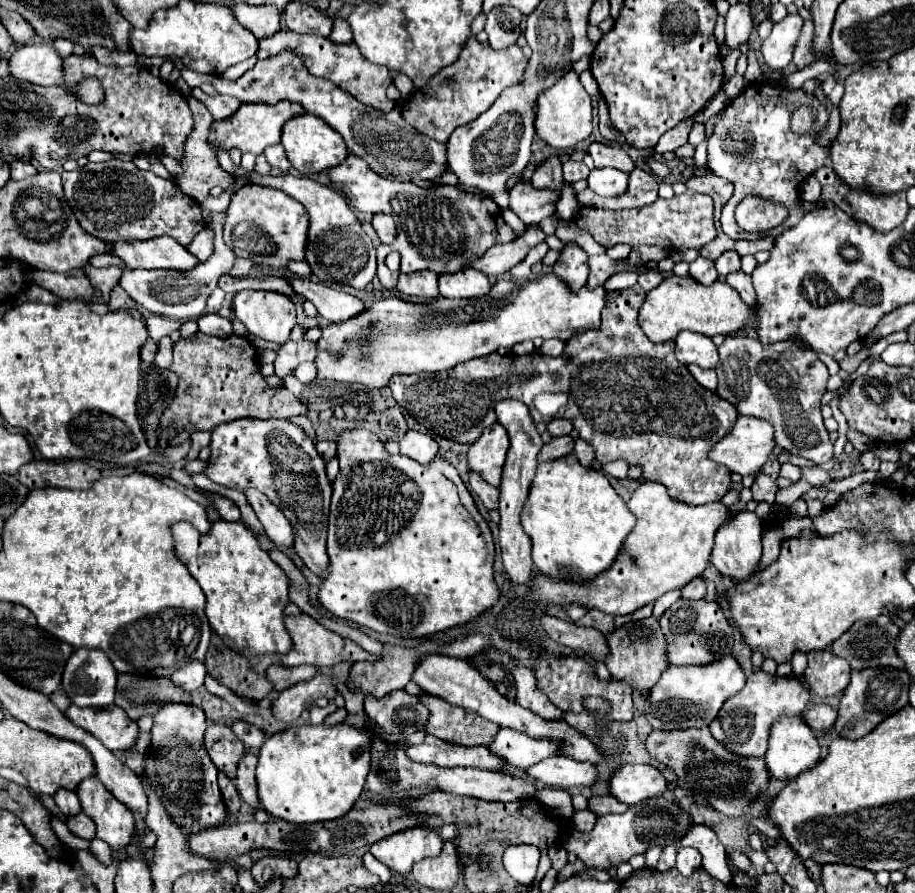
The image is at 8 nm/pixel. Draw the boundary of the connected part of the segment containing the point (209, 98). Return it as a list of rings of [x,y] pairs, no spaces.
[[[194,89],[194,97],[206,105],[206,109],[212,113],[214,119],[226,119],[240,107],[240,101],[236,101],[234,97],[218,95],[218,93],[206,95],[202,89]]]

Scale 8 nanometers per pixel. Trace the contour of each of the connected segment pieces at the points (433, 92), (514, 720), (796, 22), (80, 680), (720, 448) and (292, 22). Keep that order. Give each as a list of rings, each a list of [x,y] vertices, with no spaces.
[[[481,13],[473,21],[472,37],[464,45],[458,61],[448,65],[448,69],[442,69],[440,73],[436,73],[436,77],[432,77],[432,81],[428,81],[428,93],[414,91],[402,105],[404,121],[440,143],[446,143],[456,127],[462,127],[484,113],[498,99],[502,89],[516,85],[522,79],[528,59],[518,45],[510,45],[508,49],[492,49],[488,43],[478,43],[474,39],[484,29],[485,23],[486,15]]]
[[[438,653],[428,655],[416,667],[412,679],[424,691],[428,691],[432,695],[438,695],[438,697],[446,699],[448,703],[458,705],[458,707],[462,707],[470,713],[476,713],[476,715],[480,715],[488,721],[494,721],[500,727],[520,729],[520,733],[528,733],[530,737],[560,737],[560,741],[564,741],[564,745],[568,745],[568,749],[564,749],[564,757],[572,757],[576,761],[588,761],[588,763],[594,763],[594,765],[604,761],[604,755],[600,753],[600,749],[582,731],[570,727],[566,721],[546,721],[546,719],[538,717],[536,713],[520,707],[518,703],[506,701],[506,697],[500,695],[490,681],[484,681],[480,677],[480,673],[476,673],[476,669],[472,669],[464,659],[446,657],[446,655],[438,655]]]
[[[786,15],[774,23],[772,33],[762,41],[762,57],[770,69],[784,69],[792,61],[792,51],[802,29],[800,15]]]
[[[76,649],[66,661],[62,691],[78,707],[108,707],[114,703],[116,671],[104,653]]]
[[[738,417],[732,431],[728,435],[724,435],[708,451],[708,459],[716,461],[720,465],[726,465],[734,473],[748,475],[748,473],[754,473],[754,471],[762,469],[762,465],[768,461],[772,449],[774,449],[774,429],[772,429],[770,423],[766,423],[762,419],[756,419],[756,417]]]
[[[292,1],[286,7],[284,23],[294,33],[308,33],[308,35],[320,35],[320,37],[328,37],[332,29],[332,19],[326,13],[302,1]]]

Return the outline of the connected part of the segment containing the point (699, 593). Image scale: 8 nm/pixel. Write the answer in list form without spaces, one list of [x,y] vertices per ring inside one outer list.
[[[692,579],[688,585],[684,585],[682,589],[682,599],[702,599],[706,595],[706,585],[704,579]]]

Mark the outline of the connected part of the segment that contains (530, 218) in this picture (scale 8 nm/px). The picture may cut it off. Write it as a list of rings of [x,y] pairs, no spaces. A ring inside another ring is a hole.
[[[520,181],[510,189],[510,209],[520,217],[524,225],[538,225],[542,219],[554,215],[554,205],[560,193],[538,191],[530,181]]]

